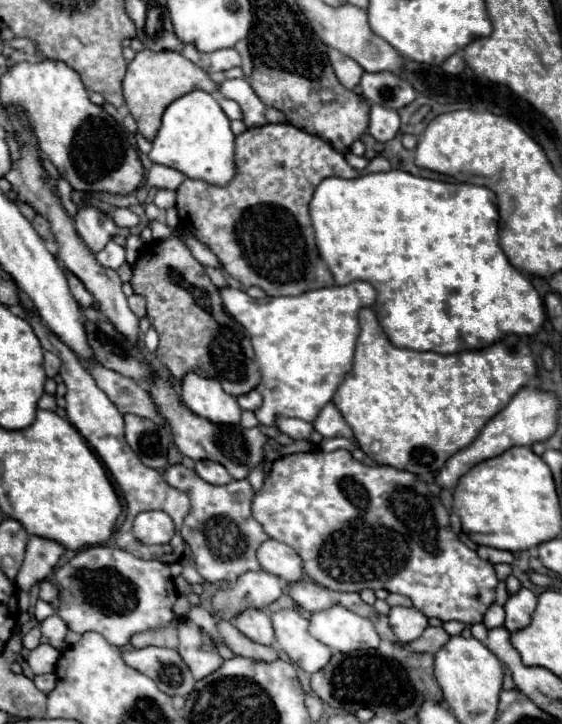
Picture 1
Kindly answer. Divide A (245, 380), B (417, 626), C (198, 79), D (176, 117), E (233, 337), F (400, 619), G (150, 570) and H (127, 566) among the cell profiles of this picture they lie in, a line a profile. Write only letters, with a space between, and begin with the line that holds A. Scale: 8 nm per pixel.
A E
B F
C
D
G H

